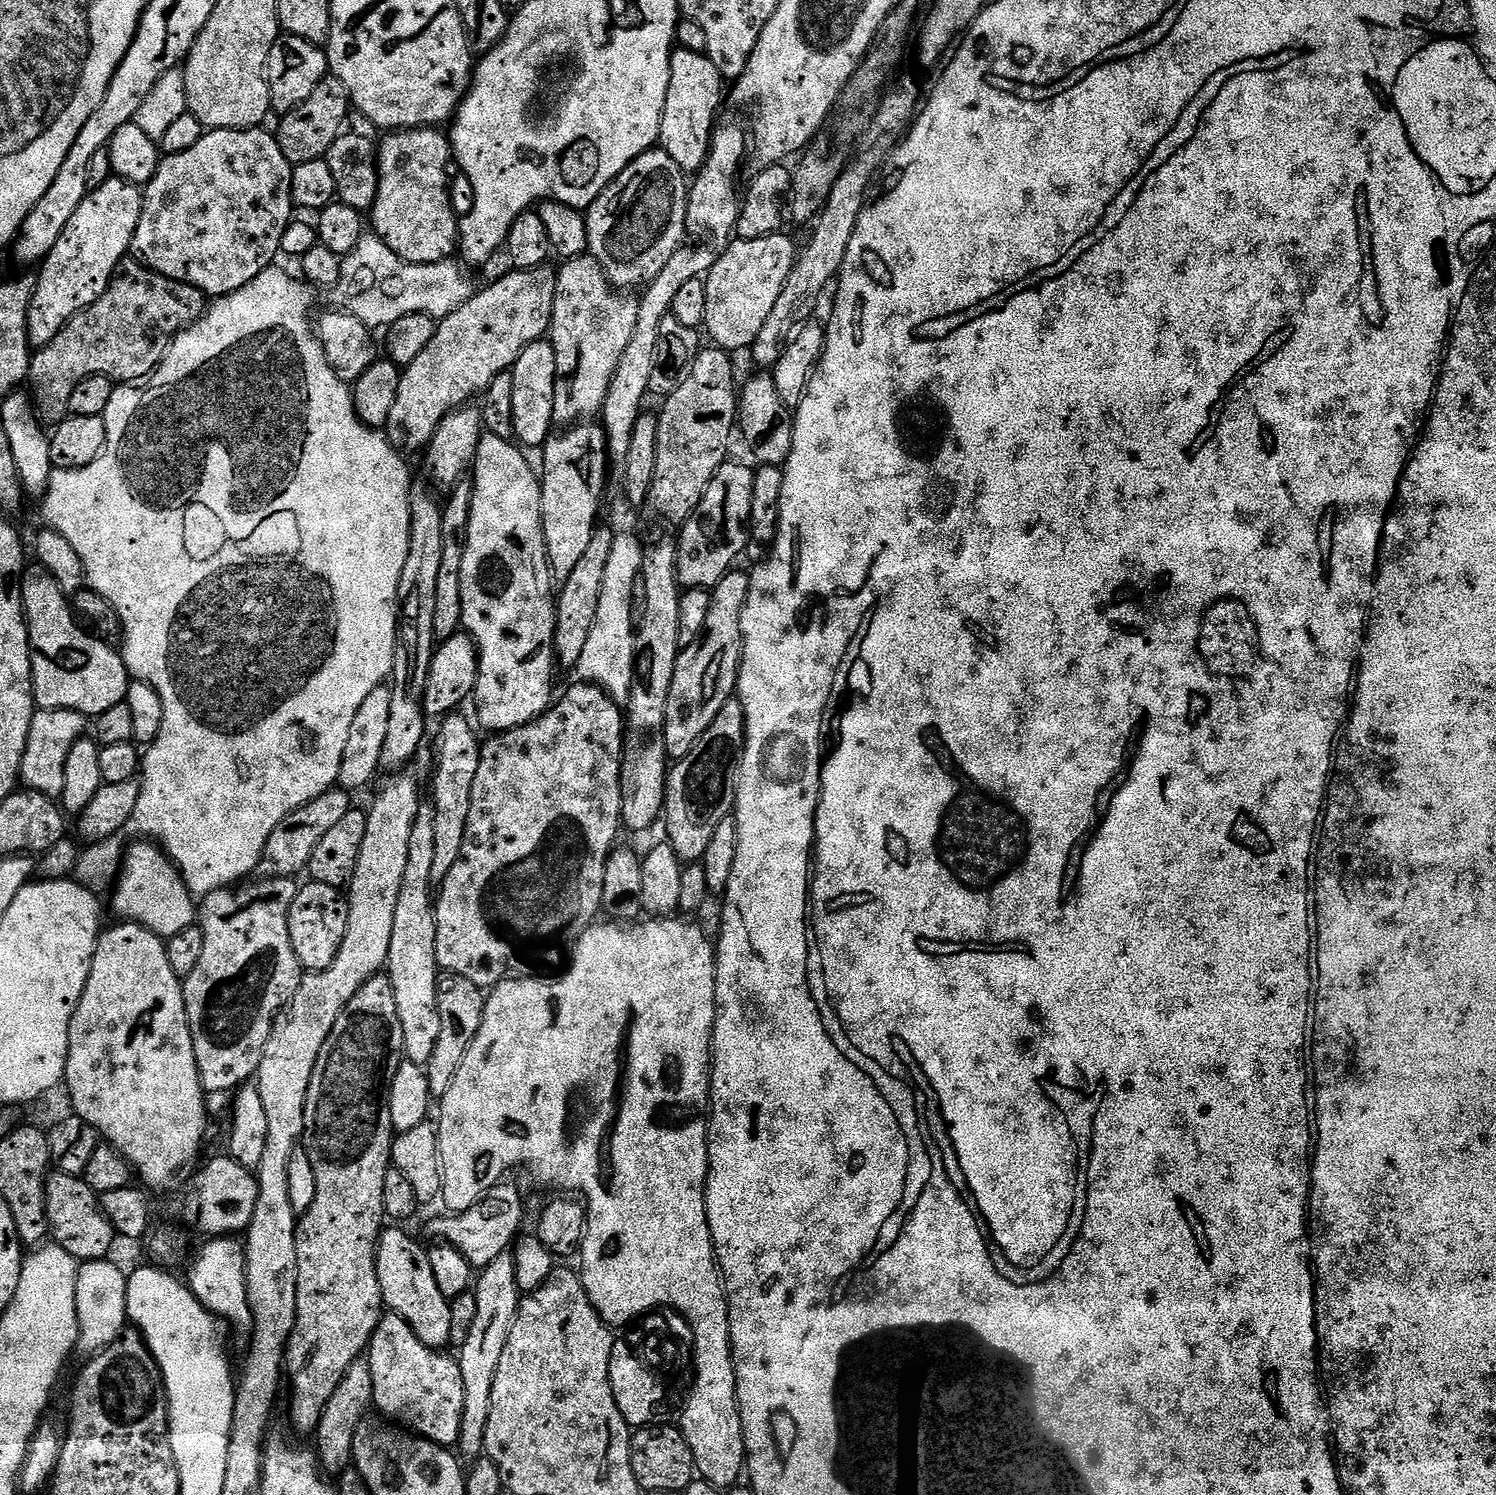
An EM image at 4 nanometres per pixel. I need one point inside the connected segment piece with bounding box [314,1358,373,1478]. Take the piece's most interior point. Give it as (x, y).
(335, 1435)

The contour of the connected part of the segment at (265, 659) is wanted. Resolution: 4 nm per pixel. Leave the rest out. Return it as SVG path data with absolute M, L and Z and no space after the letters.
M273 266L262 274L258 274L258 278L254 278L246 286L242 286L242 290L213 299L199 320L172 339L163 360L156 367L156 371L147 377L143 386L113 387L110 406L106 406L103 414L106 442L100 457L81 468L53 470L48 476L46 485L48 493L44 496L43 523L58 534L62 534L62 538L66 538L70 546L74 546L74 554L82 558L87 587L91 591L102 594L102 598L106 598L106 602L110 602L110 606L118 614L122 645L124 644L122 655L124 665L128 667L129 677L132 680L145 680L147 684L154 686L154 690L158 690L158 698L162 698L162 730L158 730L158 738L153 744L147 745L143 753L138 773L140 782L138 806L134 806L134 814L126 829L127 835L132 835L132 838L147 838L159 844L169 860L180 871L188 891L196 898L209 896L220 888L239 885L245 878L251 877L252 868L253 872L259 869L260 862L264 859L264 847L266 842L270 842L270 834L278 830L278 822L282 822L287 816L294 814L294 810L306 806L314 798L337 787L342 754L346 751L346 741L350 734L350 726L354 723L354 714L358 714L358 709L362 707L362 702L366 702L366 697L373 686L381 683L380 676L387 677L394 666L398 578L402 578L402 566L406 566L406 553L410 551L410 490L414 477L408 473L408 464L404 461L407 459L393 448L387 435L383 431L366 426L356 417L352 389L345 381L338 378L338 374L334 374L320 345L320 337L314 331L313 321L311 319L308 321L308 311L312 308L312 295L314 295L313 289L303 279L295 280L294 277L287 276L279 266Z

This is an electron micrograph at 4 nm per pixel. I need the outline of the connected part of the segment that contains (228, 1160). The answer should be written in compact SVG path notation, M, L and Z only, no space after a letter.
M227 1154L214 1157L204 1169L202 1168L183 1185L182 1191L176 1194L181 1194L181 1196L173 1195L171 1197L171 1199L173 1198L173 1214L181 1220L181 1222L179 1221L181 1225L197 1224L205 1232L205 1237L208 1238L232 1238L237 1234L243 1233L247 1229L250 1218L254 1218L254 1206L258 1200L258 1182L253 1169L234 1162L231 1156Z

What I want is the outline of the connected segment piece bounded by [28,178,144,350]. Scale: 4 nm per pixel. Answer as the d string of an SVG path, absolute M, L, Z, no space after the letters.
M113 178L91 189L66 230L54 242L54 250L39 265L36 289L28 311L28 345L44 348L86 306L98 302L121 260L129 255L134 230L142 214L141 189L128 180Z

